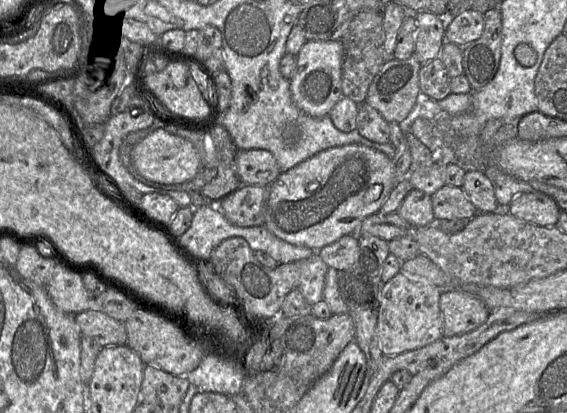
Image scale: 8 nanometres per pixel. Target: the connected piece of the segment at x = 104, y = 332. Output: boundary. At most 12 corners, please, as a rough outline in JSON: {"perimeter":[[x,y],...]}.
{"perimeter":[[95,310],[74,319],[102,348],[126,344],[124,322]]}

